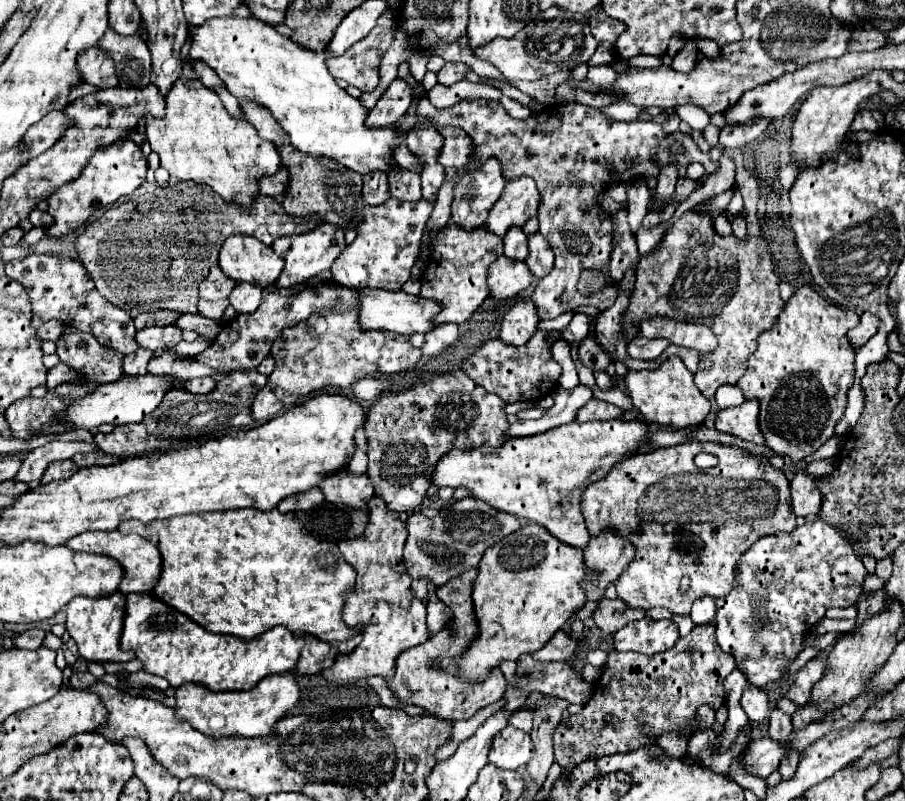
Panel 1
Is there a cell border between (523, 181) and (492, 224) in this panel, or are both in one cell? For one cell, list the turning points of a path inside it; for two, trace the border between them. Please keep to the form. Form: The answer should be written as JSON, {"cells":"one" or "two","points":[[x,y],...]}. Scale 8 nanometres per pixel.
{"cells":"one","points":[[531,187],[505,217]]}

